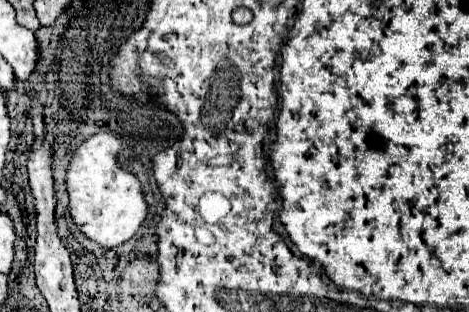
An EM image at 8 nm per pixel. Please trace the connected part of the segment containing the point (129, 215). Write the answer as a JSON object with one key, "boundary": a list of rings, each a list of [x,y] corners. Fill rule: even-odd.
{"boundary":[[[100,131],[76,147],[66,169],[70,217],[90,241],[104,249],[126,243],[146,219],[148,207],[140,189],[140,181],[118,163],[118,153],[126,141],[132,141],[132,137],[120,137],[114,131]]]}

